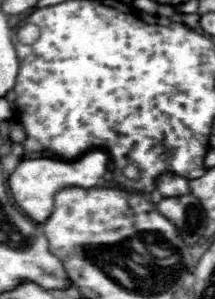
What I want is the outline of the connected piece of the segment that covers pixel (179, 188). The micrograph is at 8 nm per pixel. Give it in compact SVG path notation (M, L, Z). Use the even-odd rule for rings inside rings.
M166 172L166 174L160 174L156 178L156 188L162 196L182 196L186 192L190 192L188 188L188 180L178 176L178 174L172 174L172 172Z

